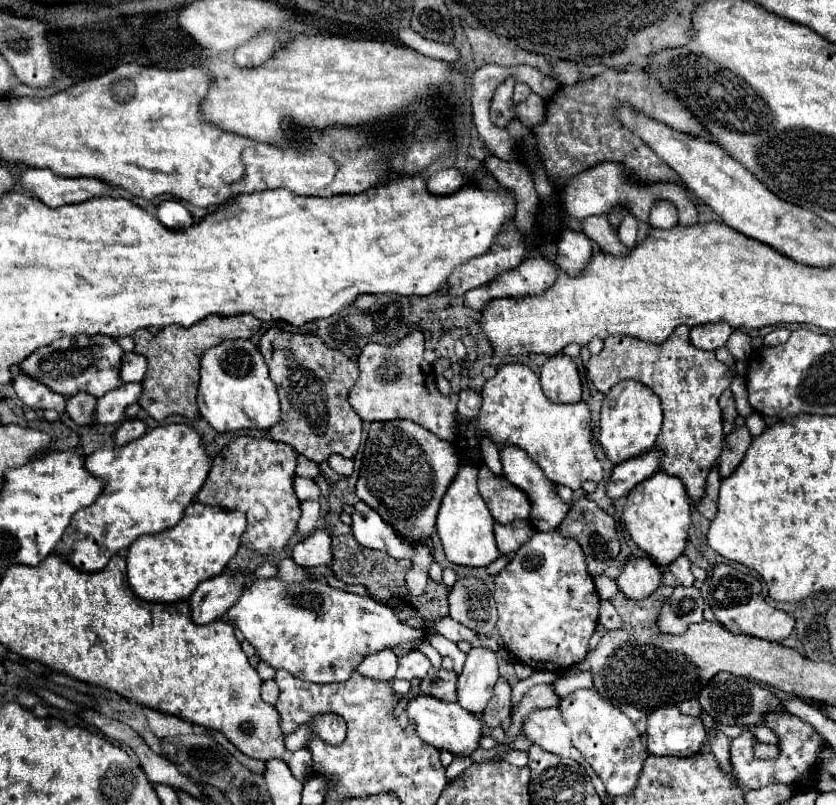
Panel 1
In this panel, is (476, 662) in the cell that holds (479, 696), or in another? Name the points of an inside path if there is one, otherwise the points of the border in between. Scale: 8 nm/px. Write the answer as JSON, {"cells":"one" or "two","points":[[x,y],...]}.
{"cells":"one","points":[[480,679]]}

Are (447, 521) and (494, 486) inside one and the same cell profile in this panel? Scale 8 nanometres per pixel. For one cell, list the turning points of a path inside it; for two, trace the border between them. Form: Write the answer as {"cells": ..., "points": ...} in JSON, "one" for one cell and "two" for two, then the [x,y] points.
{"cells":"two","points":[[478,463],[477,488],[496,523]]}

